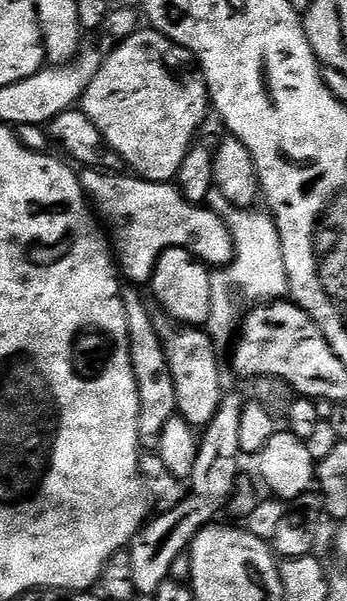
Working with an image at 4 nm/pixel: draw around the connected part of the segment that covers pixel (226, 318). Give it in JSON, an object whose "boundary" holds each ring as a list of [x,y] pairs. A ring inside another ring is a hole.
{"boundary":[[[218,188],[209,191],[206,203],[229,225],[234,235],[234,262],[210,271],[210,313],[204,326],[219,344],[229,344],[244,317],[244,301],[282,301],[291,294],[288,269],[284,269],[284,249],[273,215],[265,210],[234,206]]]}

